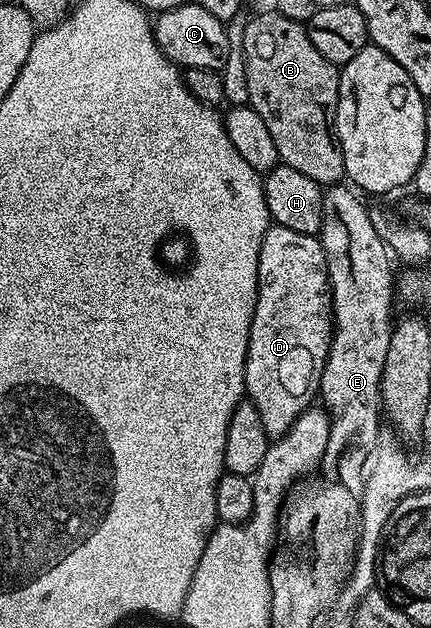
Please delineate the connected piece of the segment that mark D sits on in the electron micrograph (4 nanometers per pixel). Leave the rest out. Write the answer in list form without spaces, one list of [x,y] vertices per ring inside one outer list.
[[[272,225],[260,245],[260,261],[258,262],[258,300],[256,309],[252,317],[252,329],[250,330],[250,340],[248,341],[248,353],[246,354],[246,395],[249,402],[260,409],[260,421],[264,421],[264,429],[267,435],[277,437],[283,435],[285,431],[293,425],[296,417],[300,417],[302,411],[307,411],[310,406],[319,398],[318,386],[324,373],[324,365],[328,357],[330,348],[330,336],[332,334],[332,304],[330,302],[330,278],[326,268],[326,258],[322,248],[321,238],[304,233],[296,233],[296,229],[284,229],[283,227]]]

